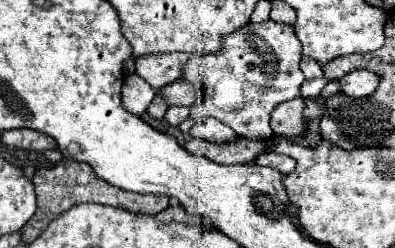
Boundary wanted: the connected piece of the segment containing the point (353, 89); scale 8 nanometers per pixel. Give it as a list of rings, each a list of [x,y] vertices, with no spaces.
[[[355,69],[339,79],[341,91],[349,97],[367,97],[379,87],[379,75],[367,69]]]

